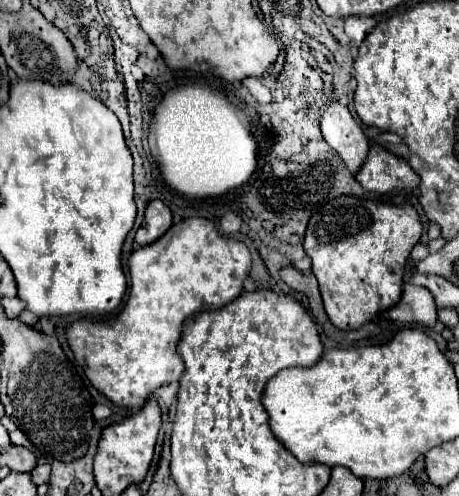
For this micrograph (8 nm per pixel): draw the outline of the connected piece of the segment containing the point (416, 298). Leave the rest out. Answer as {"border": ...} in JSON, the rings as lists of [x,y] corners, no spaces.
{"border":[[[405,283],[403,293],[401,293],[401,303],[405,303],[409,307],[409,311],[413,313],[411,323],[419,323],[419,325],[425,325],[425,327],[435,325],[437,305],[435,305],[433,295],[427,289]]]}

